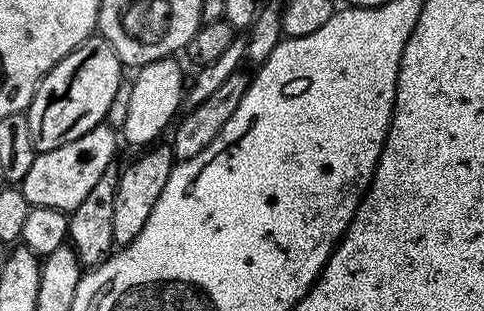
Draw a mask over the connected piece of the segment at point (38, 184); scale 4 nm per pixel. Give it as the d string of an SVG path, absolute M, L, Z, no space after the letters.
M102 122L96 124L83 138L75 138L75 142L67 142L63 146L55 146L55 150L38 152L35 162L31 162L31 170L27 170L27 178L19 185L22 200L35 208L54 208L66 214L73 211L91 194L95 182L103 178L103 170L114 163L113 155L117 152L119 132Z

